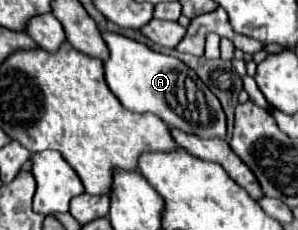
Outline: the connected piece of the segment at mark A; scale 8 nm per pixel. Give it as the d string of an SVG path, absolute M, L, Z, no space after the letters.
M102 33L110 57L104 63L106 83L120 103L132 113L154 113L170 129L198 133L206 139L226 139L226 115L218 97L180 59L156 53L146 45L118 33Z

